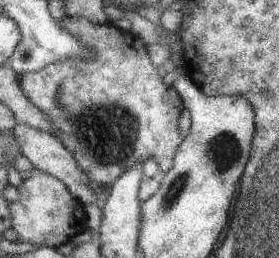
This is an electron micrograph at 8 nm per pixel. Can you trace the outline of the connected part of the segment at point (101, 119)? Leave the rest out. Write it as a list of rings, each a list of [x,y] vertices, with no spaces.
[[[66,16],[57,22],[91,52],[89,58],[69,57],[37,72],[22,74],[19,86],[26,99],[51,122],[57,139],[74,156],[87,181],[98,189],[112,187],[119,176],[146,159],[154,159],[160,172],[169,171],[182,143],[178,119],[185,107],[178,92],[158,74],[141,35],[121,31],[108,21],[101,24],[76,16]]]

